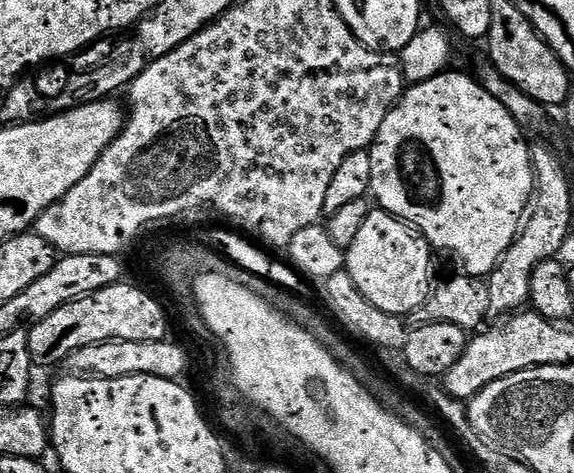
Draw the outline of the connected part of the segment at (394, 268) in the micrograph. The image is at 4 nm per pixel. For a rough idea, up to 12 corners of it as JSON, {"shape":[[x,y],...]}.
{"shape":[[373,209],[345,251],[371,305],[409,317],[431,294],[429,243]]}

